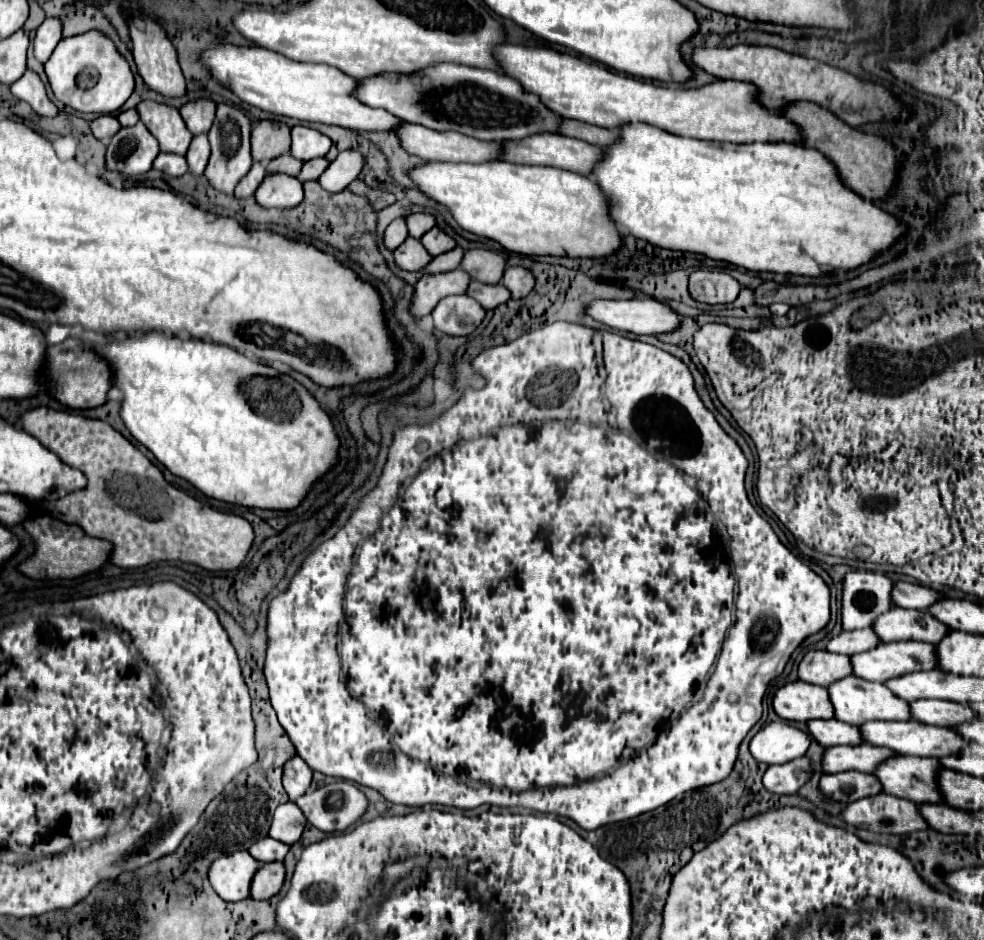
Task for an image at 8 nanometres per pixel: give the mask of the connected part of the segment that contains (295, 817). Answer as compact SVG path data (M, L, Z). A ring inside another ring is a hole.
M286 802L276 808L268 836L284 844L294 844L300 840L304 826L306 826L306 818L302 810L294 802Z

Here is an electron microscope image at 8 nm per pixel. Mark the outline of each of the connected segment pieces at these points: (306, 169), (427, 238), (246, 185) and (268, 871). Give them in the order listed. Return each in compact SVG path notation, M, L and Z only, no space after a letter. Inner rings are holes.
M314 158L314 160L308 160L304 162L300 174L298 174L298 180L300 182L308 182L308 180L318 180L320 174L328 168L328 160L326 158Z
M438 228L428 230L428 232L420 238L420 242L422 242L422 246L426 248L426 252L428 252L430 256L438 256L438 254L444 254L444 252L456 248L456 242L454 242L448 234L444 234L442 230L438 230Z
M254 164L252 170L238 182L236 186L236 198L252 198L256 188L264 182L264 176L266 176L266 170L262 164Z
M272 862L272 864L262 864L250 886L250 896L254 900L268 900L274 896L284 882L284 864L282 862Z

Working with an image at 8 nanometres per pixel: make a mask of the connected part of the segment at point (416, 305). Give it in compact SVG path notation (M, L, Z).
M460 268L444 274L424 274L414 286L410 314L414 318L428 316L442 298L452 294L464 294L468 282L470 276Z

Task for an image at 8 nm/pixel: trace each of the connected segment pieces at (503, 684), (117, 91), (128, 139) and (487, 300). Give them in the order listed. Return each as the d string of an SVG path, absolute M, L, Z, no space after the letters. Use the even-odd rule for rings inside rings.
M554 322L550 326L532 330L508 344L482 350L472 360L474 372L486 380L486 386L480 390L466 388L460 400L452 406L452 416L444 416L442 412L434 420L418 424L400 424L394 414L386 416L388 422L394 426L394 438L376 488L360 498L352 516L336 532L334 538L322 542L320 546L316 546L314 552L304 558L304 562L292 576L288 588L276 598L272 598L268 606L268 648L264 676L268 680L270 700L276 714L280 716L282 728L296 746L296 752L312 770L374 788L394 804L444 804L464 810L482 804L510 809L522 807L531 812L566 816L572 818L584 830L596 830L612 822L634 818L676 798L680 800L686 792L694 788L724 780L736 762L740 742L762 716L762 696L768 682L782 674L786 662L790 660L790 654L800 646L804 638L816 634L828 624L830 590L826 582L778 540L772 526L764 518L760 518L760 514L750 504L744 490L744 474L748 462L740 446L722 430L714 414L702 404L700 396L696 394L688 366L652 344L630 340L618 332L603 330L603 367L598 372L592 372L600 368L599 364L594 363L594 334L594 330L570 322ZM588 372L592 374L592 388L600 384L600 388L596 390L596 400L600 400L604 408L604 424L600 426L578 422L576 418L582 410L570 408L570 404L576 404L580 376L588 376ZM568 392L572 392L570 404L560 404L560 396L568 396ZM544 404L552 408L552 416L560 416L560 412L564 412L564 418L536 422L540 420L540 408L544 408ZM636 440L646 442L650 448L662 452L664 458L676 464L676 468L666 460L656 460L640 444L636 444ZM678 468L698 480L700 492L686 484L684 474ZM706 500L712 512L716 512L716 516L720 516L720 520L726 524L732 538L730 546L728 540L722 538L722 532L718 532L712 514L708 518ZM730 560L734 564L734 574L738 582L735 621L731 627L736 580L732 576ZM718 654L718 666L708 680L704 698L692 704L680 716L680 712L692 702L696 686L706 678Z
M98 30L60 40L50 60L44 64L44 70L54 96L76 112L112 114L120 110L134 90L134 76L128 62L118 54L112 40Z
M142 122L132 128L120 128L106 148L106 170L124 176L144 174L152 168L158 152L158 140Z
M472 280L466 296L472 296L484 310L494 310L498 304L504 304L510 298L510 292L502 284L488 286L488 284Z

